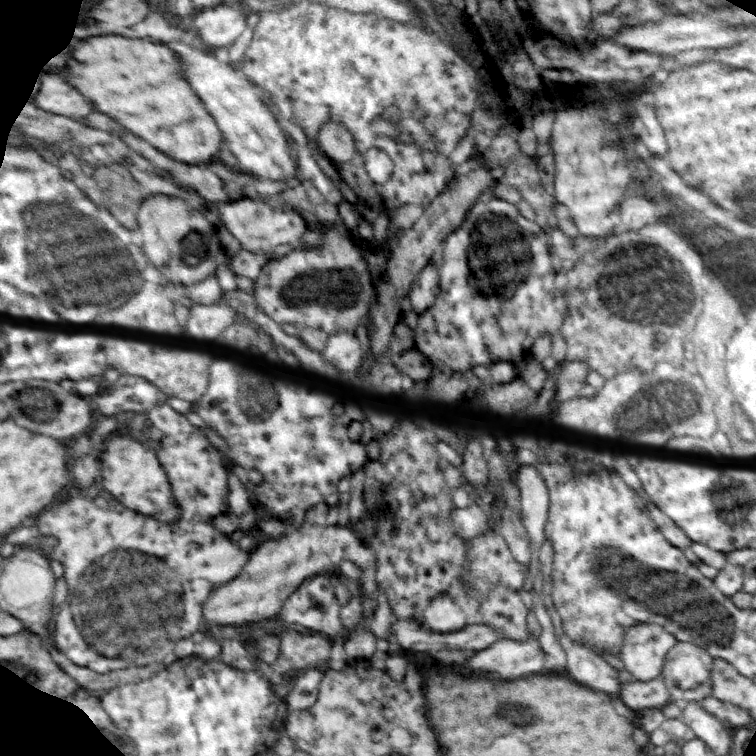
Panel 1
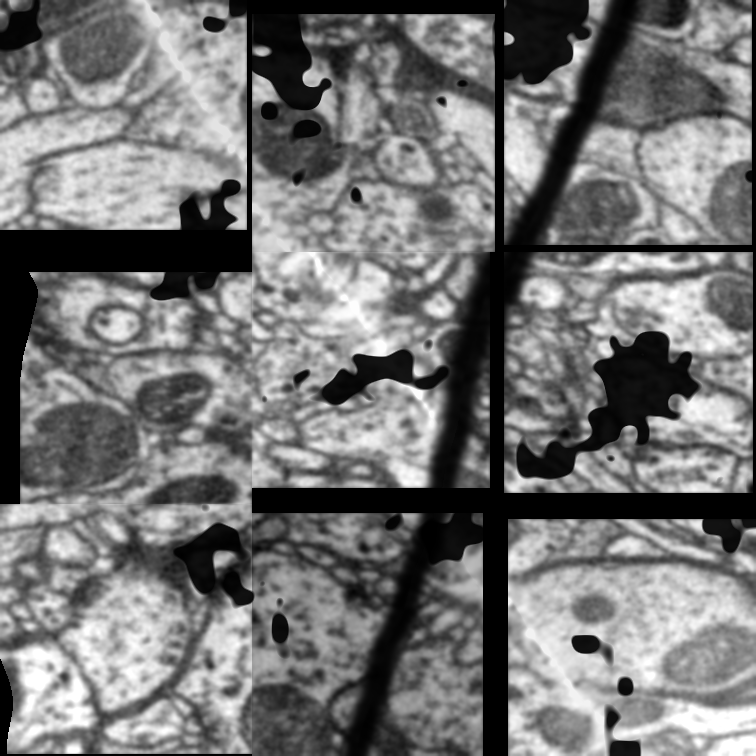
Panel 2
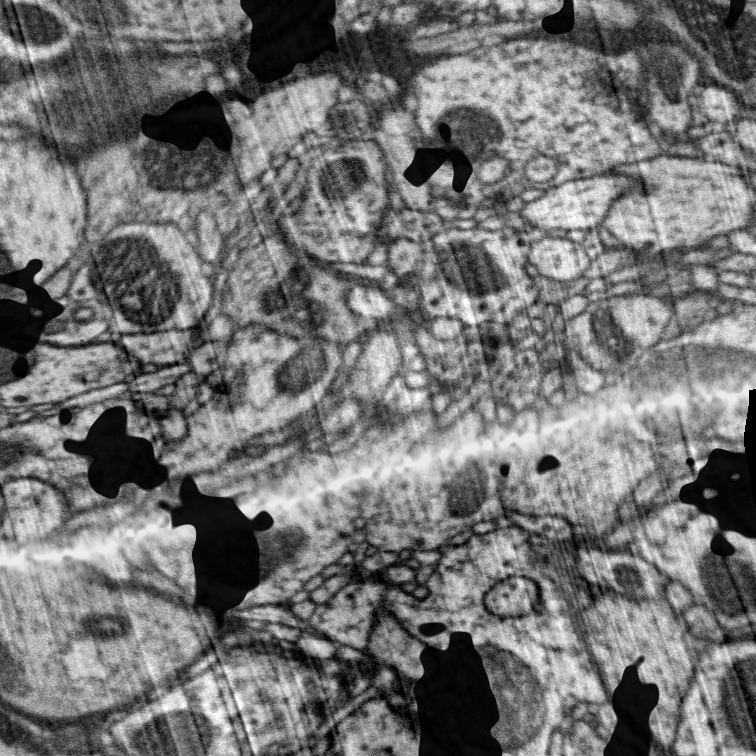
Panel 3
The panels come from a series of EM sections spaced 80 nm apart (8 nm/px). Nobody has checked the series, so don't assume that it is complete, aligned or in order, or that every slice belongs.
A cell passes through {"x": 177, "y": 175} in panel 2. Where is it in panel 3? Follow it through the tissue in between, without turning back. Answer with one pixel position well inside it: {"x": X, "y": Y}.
{"x": 685, "y": 202}

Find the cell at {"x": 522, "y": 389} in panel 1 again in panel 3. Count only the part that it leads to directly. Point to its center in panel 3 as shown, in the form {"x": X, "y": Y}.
{"x": 267, "y": 282}

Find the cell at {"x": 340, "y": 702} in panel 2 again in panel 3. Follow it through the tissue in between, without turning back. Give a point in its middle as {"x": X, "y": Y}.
{"x": 387, "y": 642}

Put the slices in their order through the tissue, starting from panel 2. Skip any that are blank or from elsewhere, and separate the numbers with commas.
2, 3, 1

